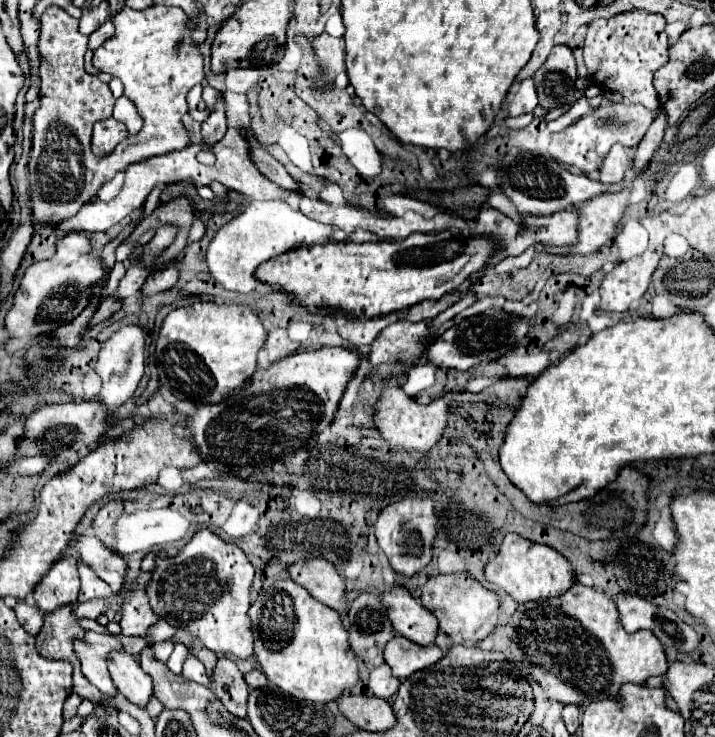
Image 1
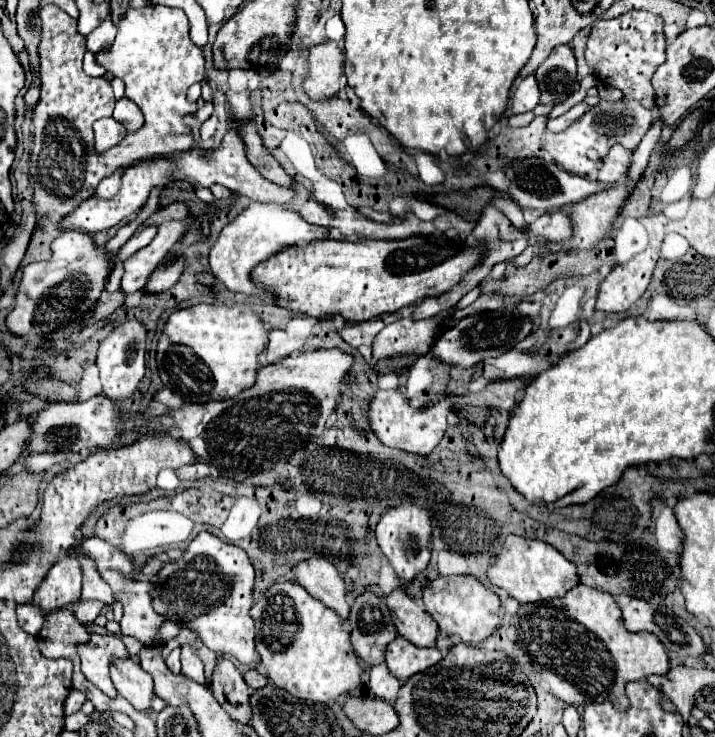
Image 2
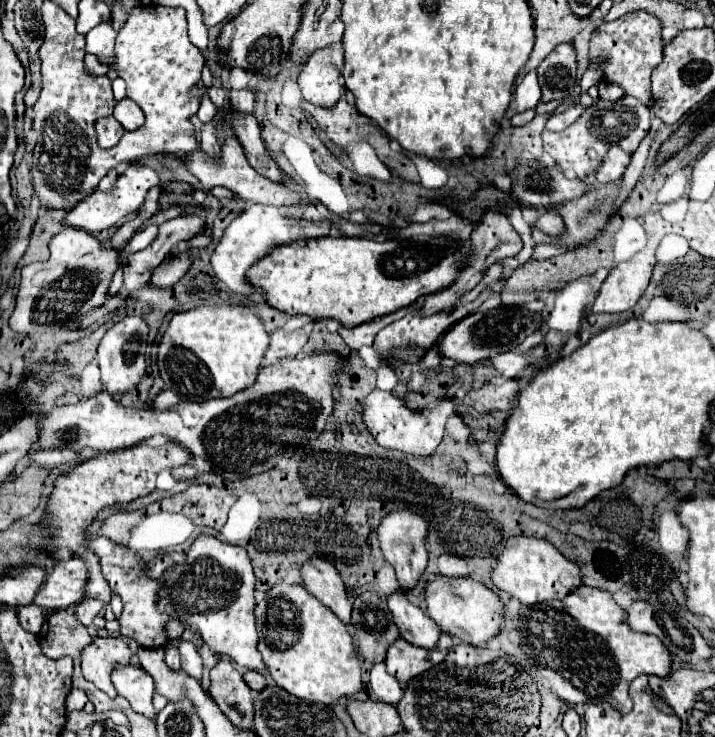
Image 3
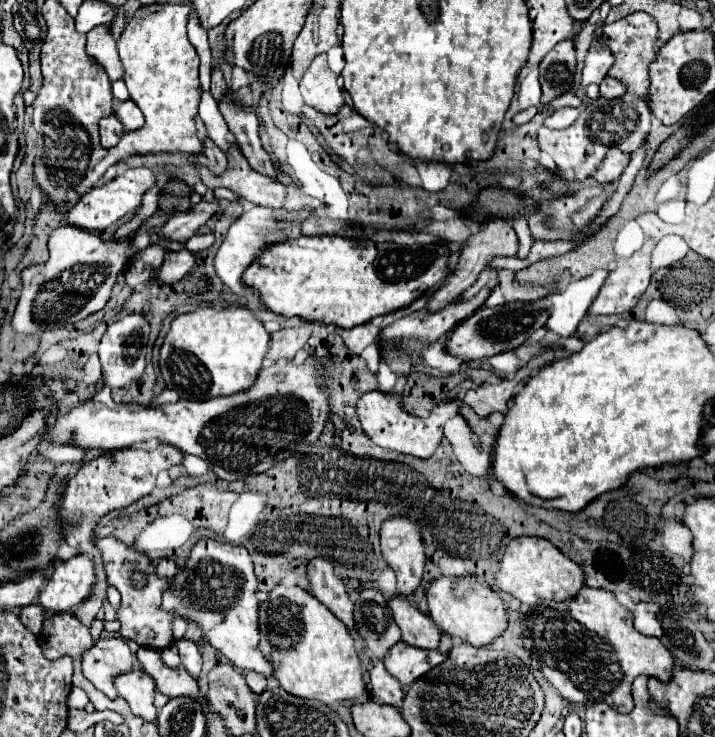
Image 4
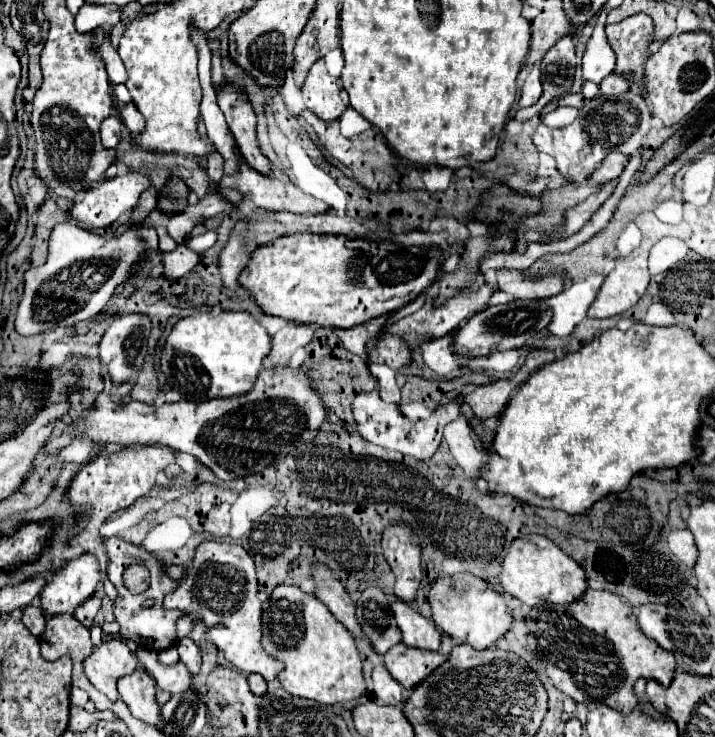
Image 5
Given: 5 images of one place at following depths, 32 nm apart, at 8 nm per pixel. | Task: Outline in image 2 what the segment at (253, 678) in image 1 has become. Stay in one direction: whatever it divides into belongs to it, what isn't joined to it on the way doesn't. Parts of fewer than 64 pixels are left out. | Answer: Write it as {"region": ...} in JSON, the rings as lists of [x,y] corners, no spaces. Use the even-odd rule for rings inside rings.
{"region":[[[248,670],[246,674],[244,674],[244,680],[246,680],[246,684],[250,686],[250,688],[264,688],[266,684],[268,684],[268,678],[264,676],[264,674],[260,674],[258,670]]]}

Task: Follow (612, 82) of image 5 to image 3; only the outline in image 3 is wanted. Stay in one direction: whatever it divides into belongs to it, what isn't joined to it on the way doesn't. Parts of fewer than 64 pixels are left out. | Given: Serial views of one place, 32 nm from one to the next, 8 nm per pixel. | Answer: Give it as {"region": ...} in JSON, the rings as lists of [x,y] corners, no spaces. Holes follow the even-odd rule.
{"region":[[[604,79],[597,86],[599,99],[616,102],[616,100],[619,100],[622,96],[624,96],[624,90],[612,81]]]}

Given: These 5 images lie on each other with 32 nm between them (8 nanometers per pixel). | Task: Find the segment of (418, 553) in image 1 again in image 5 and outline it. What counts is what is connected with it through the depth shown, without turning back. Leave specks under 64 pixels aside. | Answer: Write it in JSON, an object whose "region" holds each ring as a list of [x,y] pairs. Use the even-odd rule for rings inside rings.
{"region":[[[390,524],[382,538],[384,556],[396,576],[394,594],[398,600],[414,602],[422,580],[420,546],[412,542],[412,528],[406,524]]]}

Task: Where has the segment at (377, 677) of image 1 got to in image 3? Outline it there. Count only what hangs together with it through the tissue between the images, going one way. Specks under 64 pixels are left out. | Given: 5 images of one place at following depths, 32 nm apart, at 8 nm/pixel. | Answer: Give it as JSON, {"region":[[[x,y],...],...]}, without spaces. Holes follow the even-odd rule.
{"region":[[[374,664],[370,672],[370,692],[376,700],[396,706],[402,696],[400,682],[386,672],[384,664]]]}

